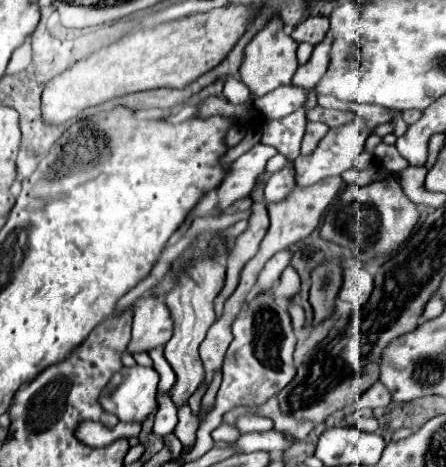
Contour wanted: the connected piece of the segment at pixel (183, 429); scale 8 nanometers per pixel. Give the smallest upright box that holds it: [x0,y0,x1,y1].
[176,405,200,447]

